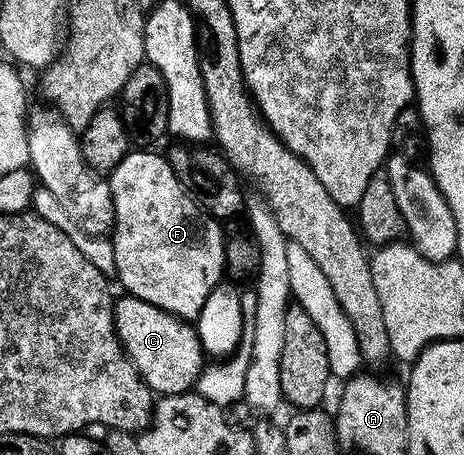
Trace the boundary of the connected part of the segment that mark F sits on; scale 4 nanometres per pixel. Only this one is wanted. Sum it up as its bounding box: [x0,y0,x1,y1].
[107,151,227,319]

